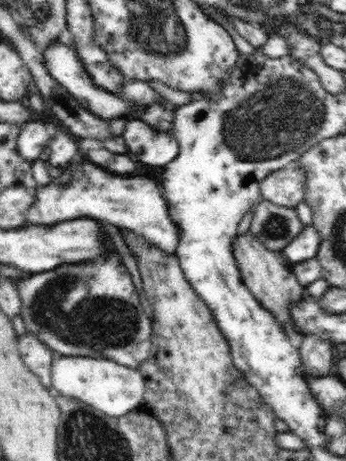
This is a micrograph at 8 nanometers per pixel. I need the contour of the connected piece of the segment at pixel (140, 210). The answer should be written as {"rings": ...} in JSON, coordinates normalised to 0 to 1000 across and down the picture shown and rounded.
{"rings":[[[228,345],[191,403],[147,397],[110,406],[101,440],[90,453],[78,453],[84,488],[153,490],[191,477],[249,471],[315,484],[347,499],[379,499],[488,551],[503,551],[517,531],[517,495],[488,469],[488,447],[471,430],[471,410],[436,388],[335,380],[251,345]]]}

